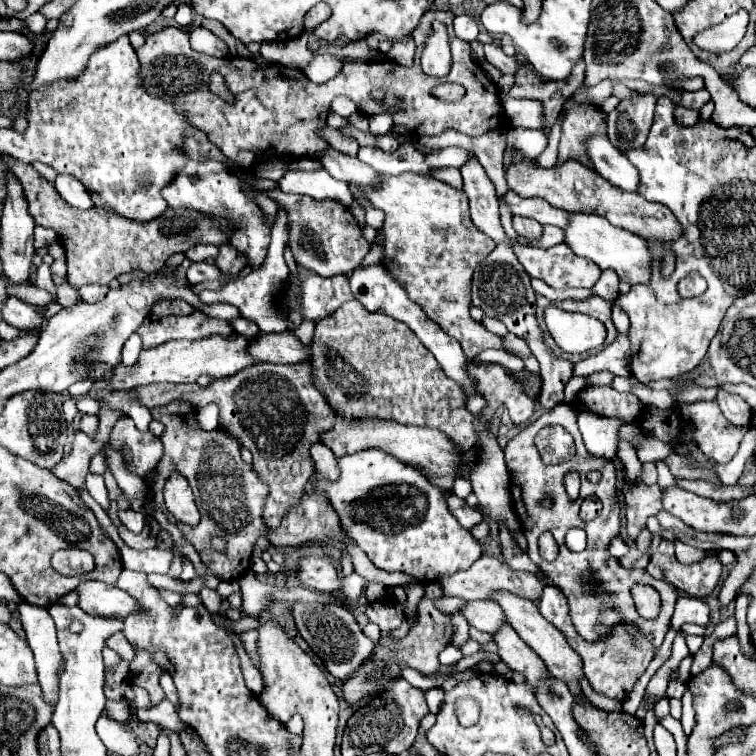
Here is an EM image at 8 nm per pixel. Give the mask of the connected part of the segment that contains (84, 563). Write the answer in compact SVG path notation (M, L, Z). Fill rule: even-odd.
M58 550L52 556L52 566L64 576L78 576L94 570L94 558L86 550Z

